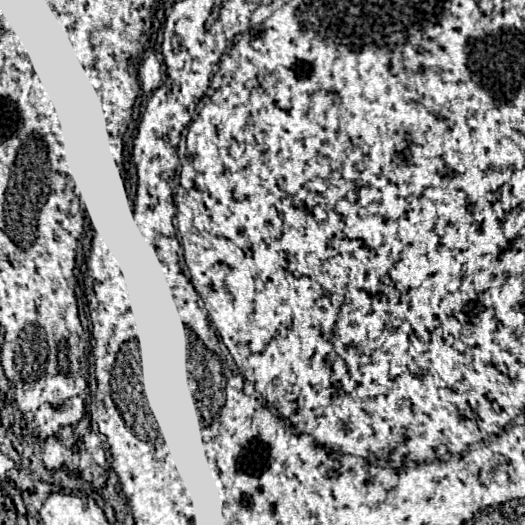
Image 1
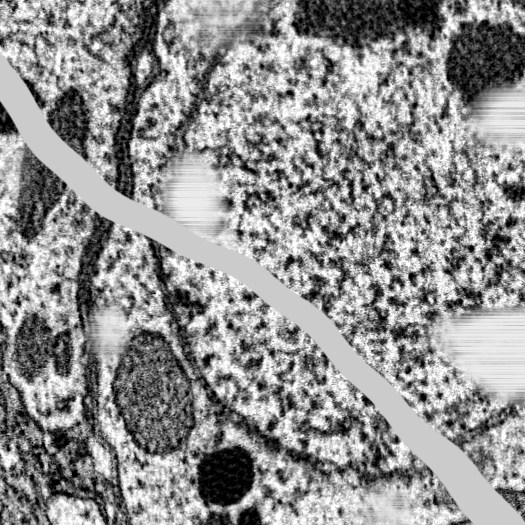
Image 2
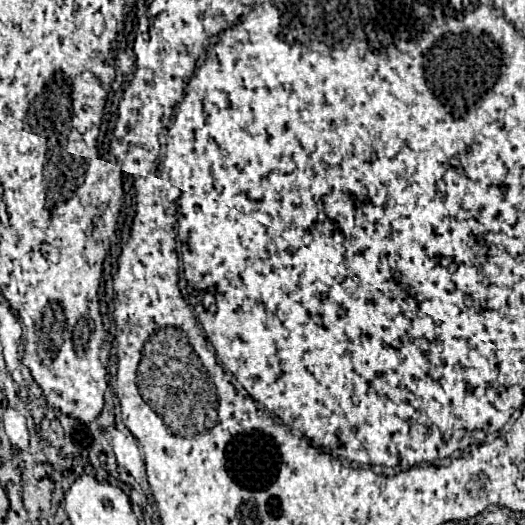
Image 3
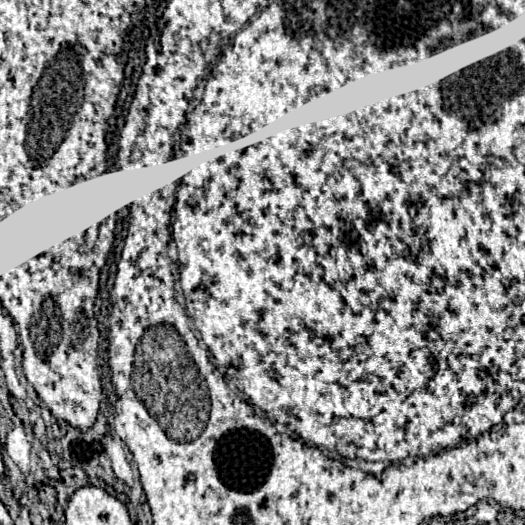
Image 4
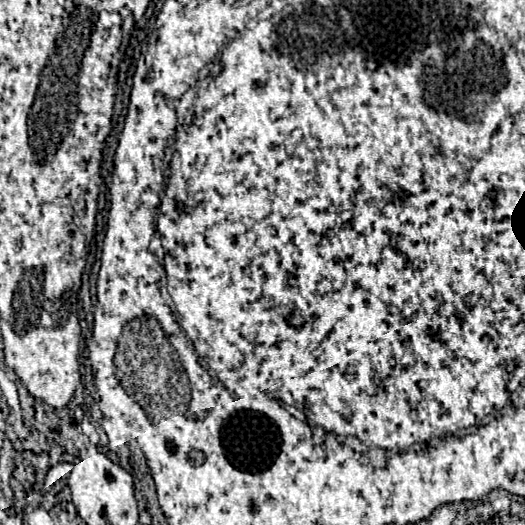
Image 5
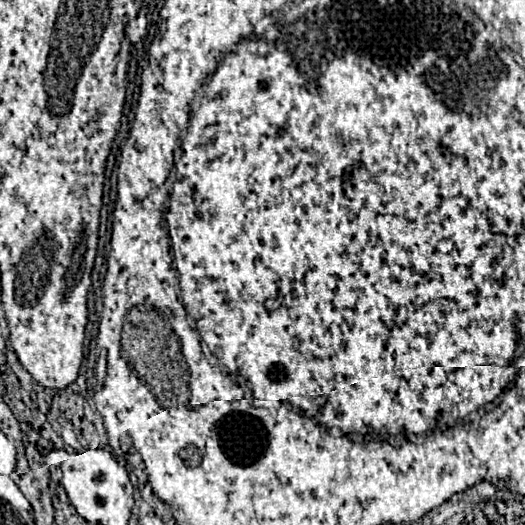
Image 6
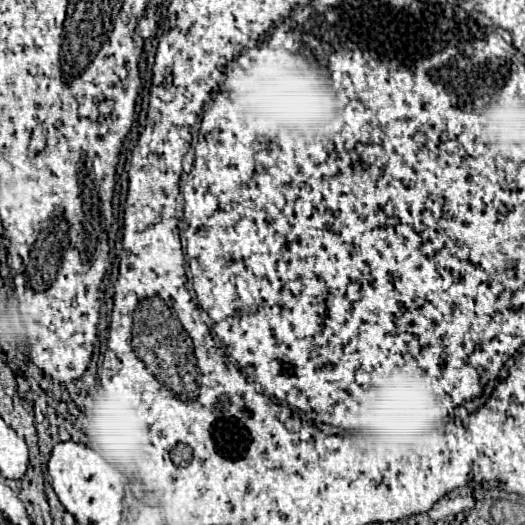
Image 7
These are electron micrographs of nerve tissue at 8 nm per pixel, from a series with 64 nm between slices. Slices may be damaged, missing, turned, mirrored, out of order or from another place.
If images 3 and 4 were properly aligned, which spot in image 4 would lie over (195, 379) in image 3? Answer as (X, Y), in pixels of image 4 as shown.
(187, 382)

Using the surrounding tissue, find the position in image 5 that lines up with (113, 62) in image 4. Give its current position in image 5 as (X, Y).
(104, 77)

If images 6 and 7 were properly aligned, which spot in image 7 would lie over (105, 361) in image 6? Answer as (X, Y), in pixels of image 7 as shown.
(115, 358)

